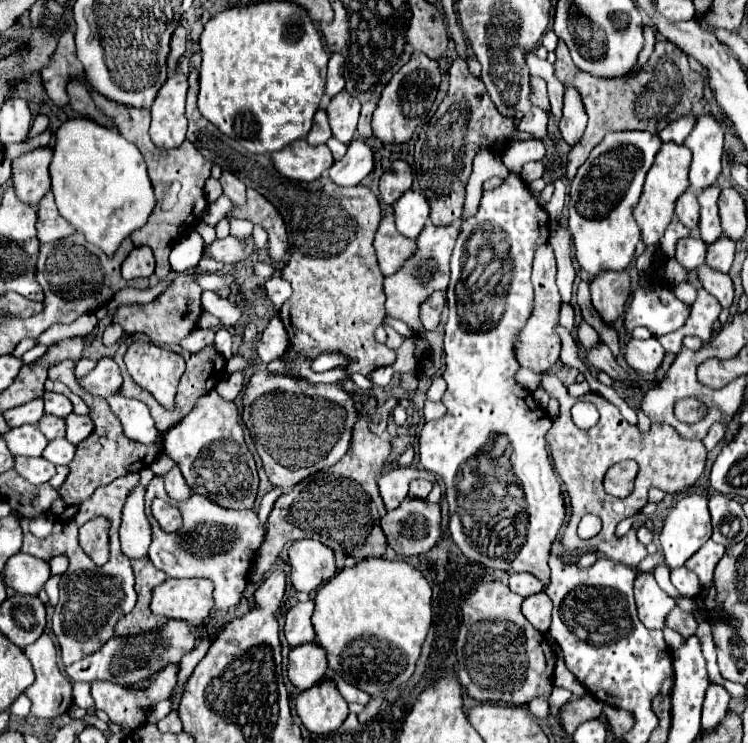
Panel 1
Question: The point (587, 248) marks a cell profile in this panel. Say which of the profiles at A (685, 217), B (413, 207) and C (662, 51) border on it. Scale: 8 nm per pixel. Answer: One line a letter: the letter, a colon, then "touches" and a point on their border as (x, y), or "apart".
A: apart
B: apart
C: touches (617, 130)

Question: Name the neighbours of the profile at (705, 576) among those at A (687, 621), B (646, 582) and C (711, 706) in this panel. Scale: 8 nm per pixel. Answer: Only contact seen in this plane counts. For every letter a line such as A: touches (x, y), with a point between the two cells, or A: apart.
A: apart
B: apart
C: apart

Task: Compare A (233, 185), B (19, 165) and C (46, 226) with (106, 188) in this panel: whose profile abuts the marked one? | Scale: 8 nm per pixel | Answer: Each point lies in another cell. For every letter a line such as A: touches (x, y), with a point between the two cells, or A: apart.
A: apart
B: touches (48, 169)
C: touches (60, 213)

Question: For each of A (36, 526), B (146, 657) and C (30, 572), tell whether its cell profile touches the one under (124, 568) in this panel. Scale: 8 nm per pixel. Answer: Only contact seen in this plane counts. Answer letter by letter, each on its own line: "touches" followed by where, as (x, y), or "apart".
A: touches (43, 537)
B: touches (90, 654)
C: touches (33, 554)

